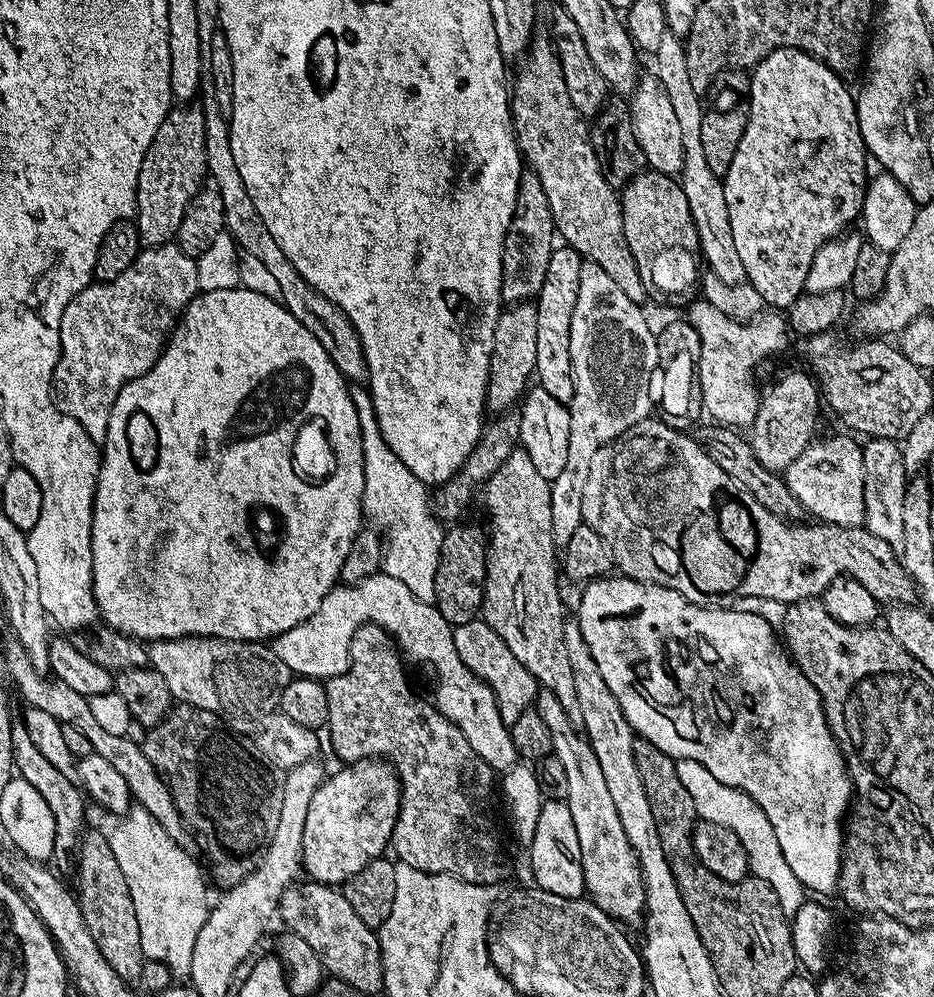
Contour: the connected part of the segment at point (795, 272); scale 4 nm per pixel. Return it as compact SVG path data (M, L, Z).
M779 48L777 52L771 52L765 60L755 65L751 79L752 91L747 101L746 134L742 134L742 142L738 142L738 150L734 150L734 162L730 162L730 170L722 178L726 210L730 210L730 234L734 234L734 247L738 250L738 258L742 258L747 283L752 284L754 290L758 290L758 294L762 294L765 305L772 307L773 304L776 307L773 309L786 310L804 291L806 274L810 274L810 262L814 262L814 254L818 254L818 250L826 241L861 219L865 187L870 179L869 161L866 159L864 139L858 126L853 89L848 89L851 87L824 61L811 56L809 52L799 52L797 48Z

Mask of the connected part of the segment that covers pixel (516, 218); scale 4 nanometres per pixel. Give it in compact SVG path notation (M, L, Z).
M530 170L521 171L518 198L502 250L501 301L535 301L542 290L542 282L546 282L546 266L550 266L550 254L554 247L552 236L556 235L556 223L550 214L550 202L546 202L546 190L542 190L538 174Z

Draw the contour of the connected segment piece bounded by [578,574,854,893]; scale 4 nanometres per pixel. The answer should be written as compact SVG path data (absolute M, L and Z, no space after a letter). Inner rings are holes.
M619 574L609 575L607 578L599 580L589 580L583 585L584 593L580 596L580 617L578 623L582 630L582 638L586 638L586 646L590 646L590 654L594 654L594 662L598 662L598 671L602 673L606 686L610 686L610 694L614 694L614 698L618 698L618 706L622 710L622 714L626 718L626 722L632 728L633 733L639 739L648 740L654 746L658 746L658 750L662 750L667 756L673 760L693 760L702 766L706 766L706 770L710 770L710 774L714 774L714 778L718 778L718 782L722 782L731 788L742 790L750 798L754 798L754 802L758 802L758 806L762 806L762 810L766 814L766 818L770 818L770 826L774 826L774 834L778 834L778 846L782 846L782 854L786 858L786 866L790 866L790 870L794 870L794 878L798 878L798 882L804 885L809 893L812 892L832 892L835 893L840 886L840 858L844 846L845 825L842 821L849 815L850 805L853 801L854 786L852 779L848 776L848 765L844 762L844 755L840 753L840 748L836 744L836 739L832 737L832 731L828 725L828 719L824 717L824 704L820 701L818 690L814 690L814 686L800 672L800 667L793 664L791 656L788 655L783 643L778 642L778 636L772 633L772 624L764 616L759 616L756 612L732 612L731 607L721 606L718 608L702 608L699 604L692 604L685 596L678 594L674 590L670 590L666 586L658 586L657 584L643 584L641 580L631 580L629 576Z

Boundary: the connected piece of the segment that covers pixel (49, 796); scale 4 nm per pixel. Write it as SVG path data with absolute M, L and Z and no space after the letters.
M20 722L12 725L12 762L19 779L25 784L34 786L34 790L38 790L38 794L42 794L46 806L50 806L50 814L54 814L52 860L54 864L57 864L55 867L71 869L80 847L80 838L86 831L86 825L84 825L85 793L81 791L72 776L62 774L40 753L38 746L34 746L34 742L30 742L30 734L26 734L24 725Z

